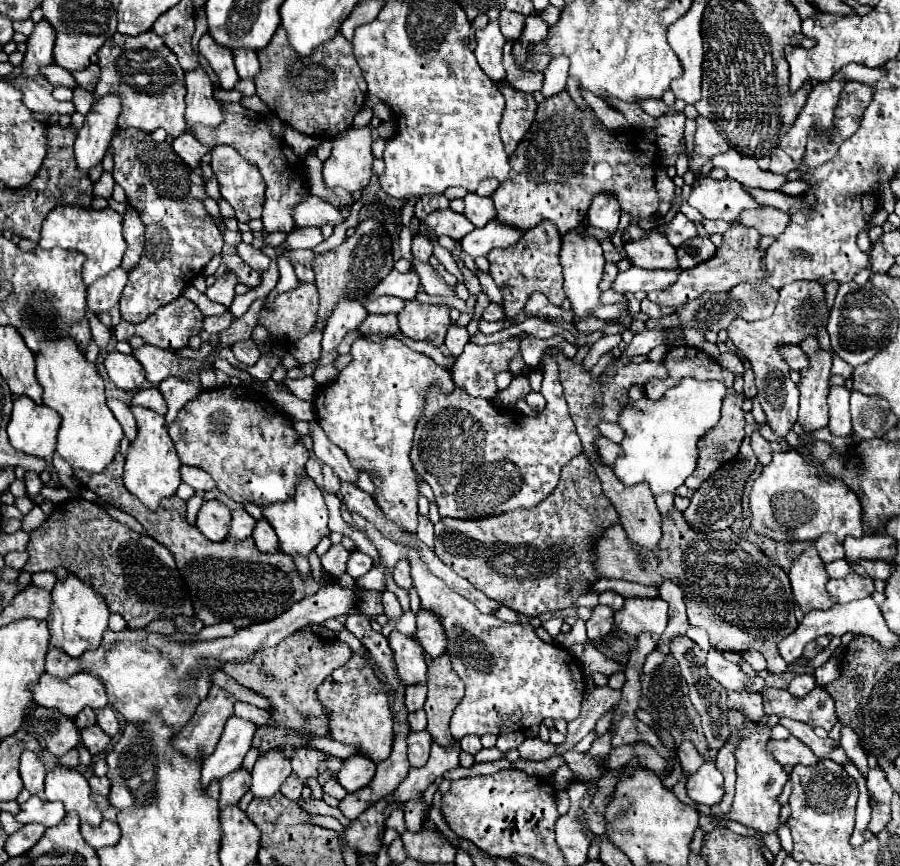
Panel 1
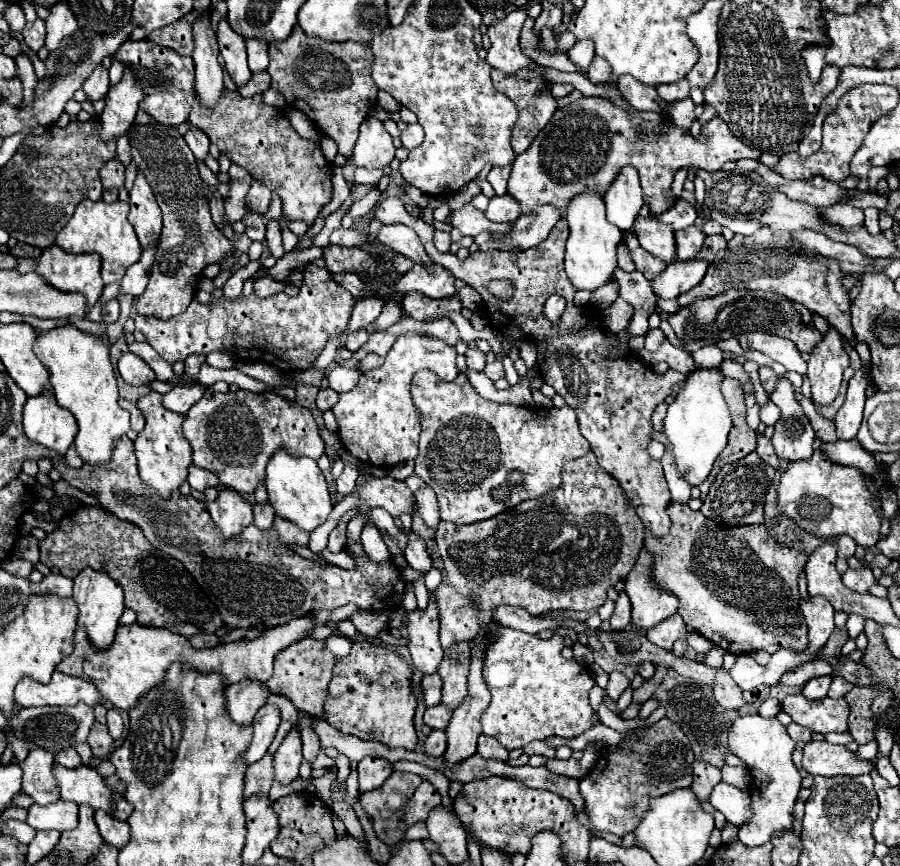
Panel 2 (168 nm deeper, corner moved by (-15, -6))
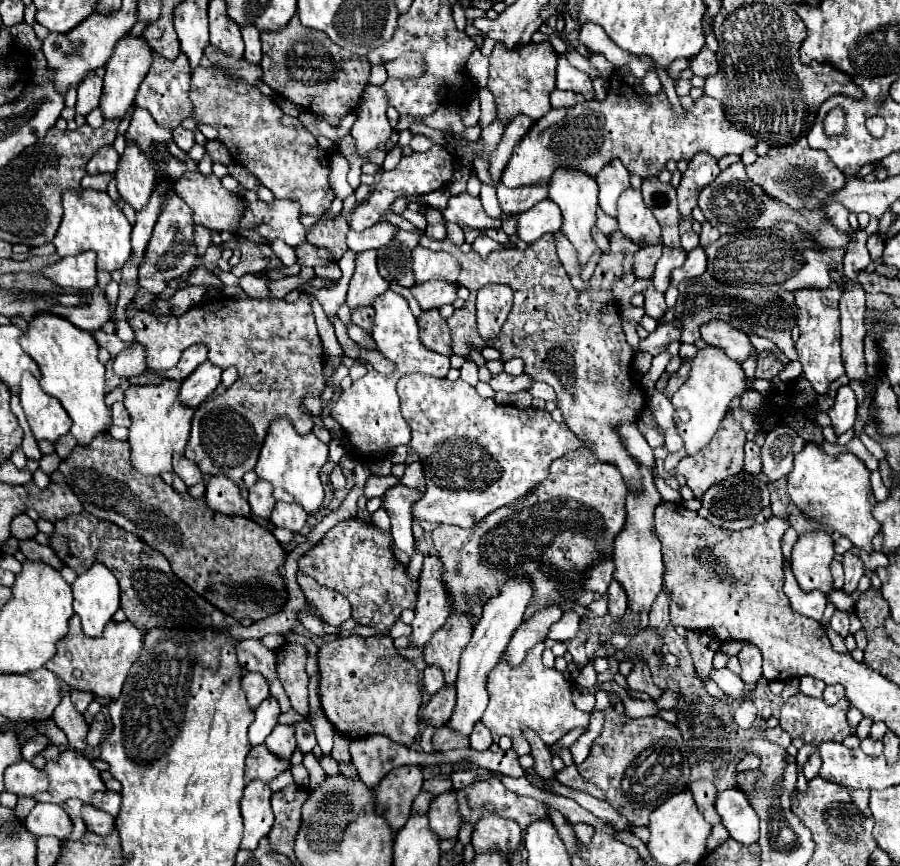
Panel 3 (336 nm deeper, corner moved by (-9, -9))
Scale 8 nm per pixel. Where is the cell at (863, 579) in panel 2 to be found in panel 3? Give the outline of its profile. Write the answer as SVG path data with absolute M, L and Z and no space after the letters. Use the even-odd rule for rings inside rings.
M848 550L844 554L844 560L842 560L842 566L844 566L844 592L846 594L852 594L860 582L860 578L864 576L864 566L862 566L862 558L856 556L852 550Z

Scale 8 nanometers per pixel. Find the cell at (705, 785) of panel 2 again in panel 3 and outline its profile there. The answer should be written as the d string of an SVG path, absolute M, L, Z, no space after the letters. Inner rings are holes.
M698 780L698 782L692 782L690 790L692 790L694 800L696 800L696 806L698 806L698 810L704 814L706 822L712 824L712 826L720 824L722 820L720 820L720 816L718 816L718 812L716 812L716 808L714 808L714 800L716 800L716 796L718 796L714 784L712 784L710 780Z

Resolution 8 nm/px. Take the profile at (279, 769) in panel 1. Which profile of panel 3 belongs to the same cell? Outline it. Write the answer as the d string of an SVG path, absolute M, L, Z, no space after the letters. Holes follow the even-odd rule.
M276 724L274 730L270 732L270 736L266 738L266 746L270 752L274 752L276 756L282 756L286 760L290 760L294 748L296 748L296 740L294 740L294 726L286 726L286 724Z

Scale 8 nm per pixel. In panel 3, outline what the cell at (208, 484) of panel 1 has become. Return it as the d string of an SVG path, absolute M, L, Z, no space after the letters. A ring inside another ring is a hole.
M174 454L172 466L174 466L174 472L184 480L186 486L194 486L194 484L198 484L202 480L202 472L194 464L194 460L190 460L190 458L182 456L182 454Z

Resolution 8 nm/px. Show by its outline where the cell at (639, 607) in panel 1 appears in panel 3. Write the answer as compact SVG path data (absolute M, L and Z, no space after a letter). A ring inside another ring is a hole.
M640 464L642 468L642 492L634 496L634 492L628 490L626 496L626 524L622 532L614 538L614 578L624 586L628 594L630 608L634 612L650 610L652 602L656 600L660 588L662 588L662 574L664 574L664 562L662 562L662 552L660 552L660 542L652 532L654 526L654 510L662 502L660 492L654 486L654 474L650 468Z

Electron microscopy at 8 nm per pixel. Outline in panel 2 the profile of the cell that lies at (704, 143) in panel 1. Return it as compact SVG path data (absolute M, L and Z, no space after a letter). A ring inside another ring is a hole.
M582 97L576 103L556 109L528 151L516 157L508 179L508 193L520 203L522 213L526 215L542 205L552 205L564 213L572 197L588 189L604 195L624 165L636 165L650 213L660 215L674 205L668 199L668 193L674 173L680 167L702 165L704 171L718 171L728 161L760 159L760 155L760 149L744 145L730 133L720 117L708 121L702 127L700 137L694 139L688 131L672 125L668 115L650 111L634 111L634 115L628 115L608 99Z

